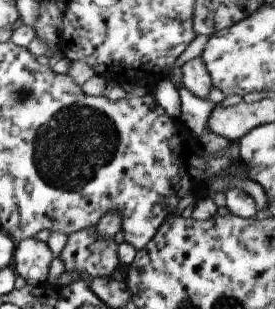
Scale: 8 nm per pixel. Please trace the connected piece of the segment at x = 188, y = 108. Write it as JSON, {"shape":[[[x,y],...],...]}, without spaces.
{"shape":[[[181,82],[178,83],[177,91],[180,97],[179,119],[198,138],[204,132],[208,114],[210,114],[210,110],[212,110],[214,104],[208,99],[204,100],[204,98],[192,96]]]}

